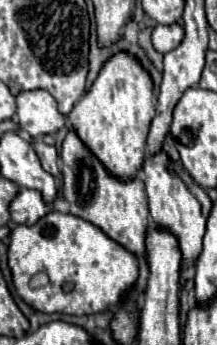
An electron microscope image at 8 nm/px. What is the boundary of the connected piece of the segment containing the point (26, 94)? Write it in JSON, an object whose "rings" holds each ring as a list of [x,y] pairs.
{"rings":[[[43,89],[23,91],[17,95],[17,117],[23,131],[33,139],[57,133],[65,127],[65,117],[57,109],[57,101]]]}

